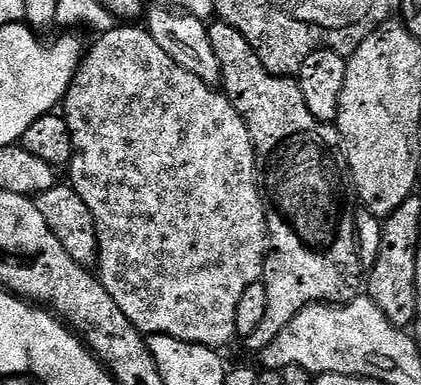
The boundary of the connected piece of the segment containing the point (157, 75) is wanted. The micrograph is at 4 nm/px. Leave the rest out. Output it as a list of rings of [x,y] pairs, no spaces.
[[[125,23],[120,27],[100,34],[93,46],[88,46],[82,56],[81,65],[73,76],[69,90],[65,93],[63,116],[71,131],[73,159],[67,166],[68,180],[73,190],[87,203],[91,215],[95,219],[97,232],[97,264],[96,272],[101,278],[103,287],[107,287],[107,295],[115,299],[119,311],[131,319],[131,323],[142,334],[162,333],[192,345],[208,345],[222,347],[229,340],[237,337],[235,331],[235,307],[239,307],[239,299],[243,291],[251,287],[251,283],[262,280],[265,271],[265,255],[267,252],[267,230],[265,228],[265,208],[261,202],[261,188],[257,186],[257,164],[255,151],[251,143],[251,135],[247,131],[247,123],[235,111],[235,107],[214,86],[203,83],[191,71],[183,71],[155,39],[143,27],[133,23]]]

